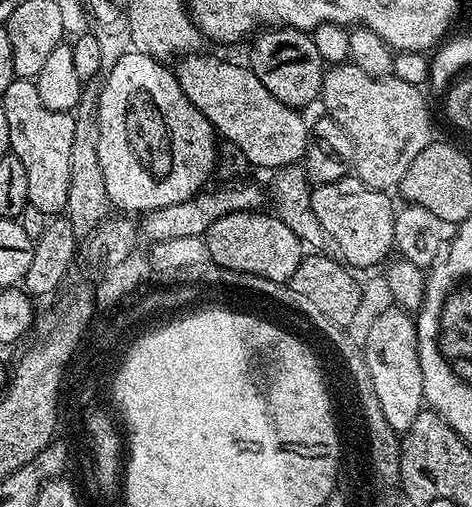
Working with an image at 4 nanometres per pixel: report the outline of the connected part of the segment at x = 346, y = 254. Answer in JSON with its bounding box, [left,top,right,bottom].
[312,174,396,269]

